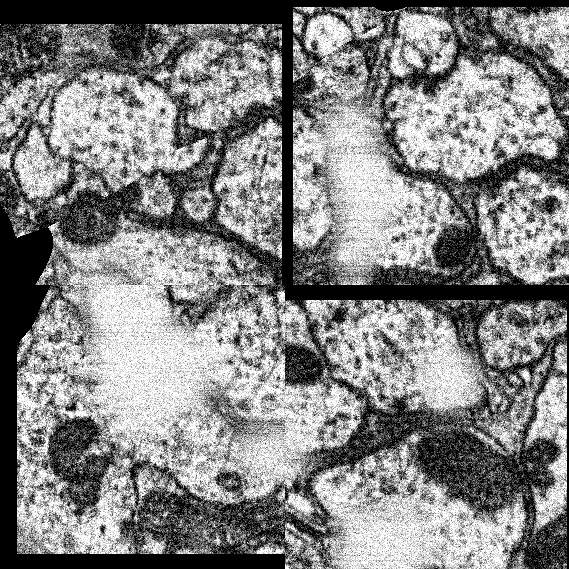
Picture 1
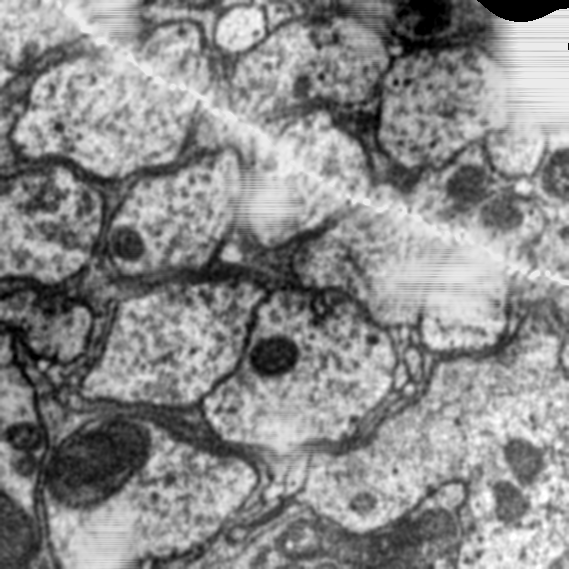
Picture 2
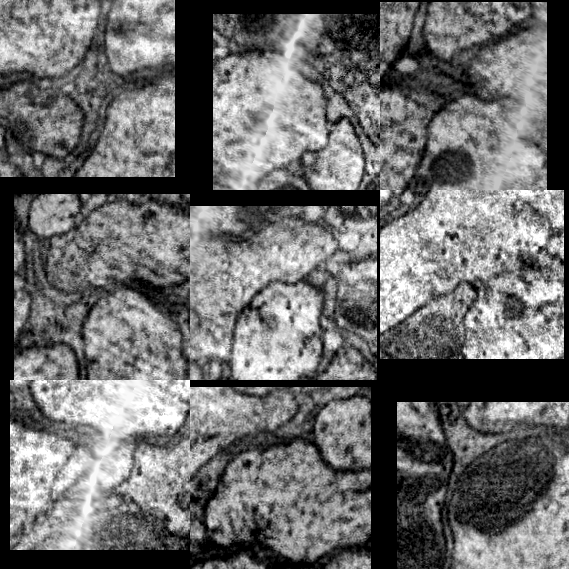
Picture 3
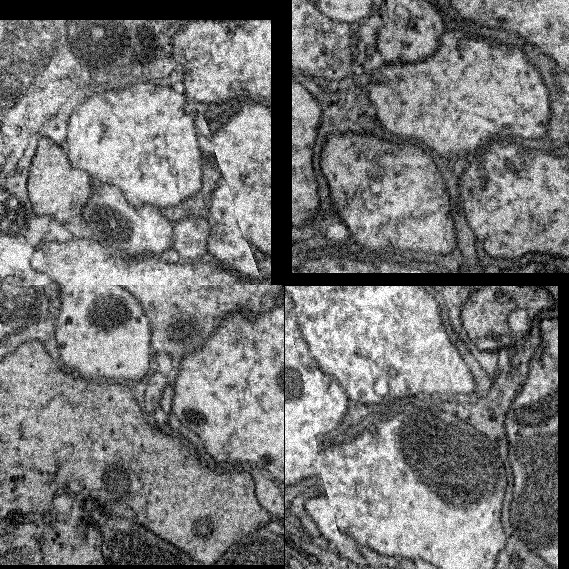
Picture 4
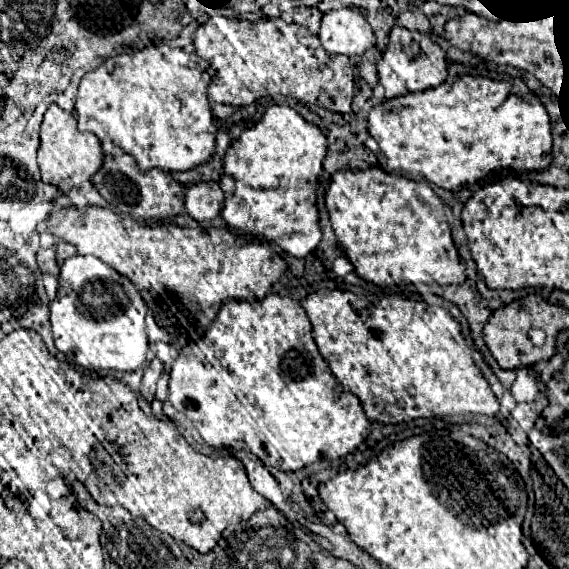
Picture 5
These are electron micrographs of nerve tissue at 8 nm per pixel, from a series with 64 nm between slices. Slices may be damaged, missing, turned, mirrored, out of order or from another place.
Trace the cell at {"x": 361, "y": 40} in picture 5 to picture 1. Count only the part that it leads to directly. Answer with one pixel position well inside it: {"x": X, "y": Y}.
{"x": 328, "y": 38}

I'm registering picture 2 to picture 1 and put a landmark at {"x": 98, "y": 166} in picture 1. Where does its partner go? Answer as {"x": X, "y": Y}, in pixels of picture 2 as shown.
{"x": 461, "y": 138}

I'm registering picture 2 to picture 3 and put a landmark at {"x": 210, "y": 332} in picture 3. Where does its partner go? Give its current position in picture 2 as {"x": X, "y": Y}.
{"x": 397, "y": 302}

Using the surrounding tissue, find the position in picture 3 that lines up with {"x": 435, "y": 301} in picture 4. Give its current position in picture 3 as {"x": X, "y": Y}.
{"x": 103, "y": 108}

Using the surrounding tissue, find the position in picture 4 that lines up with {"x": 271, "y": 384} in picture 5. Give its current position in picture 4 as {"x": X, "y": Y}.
{"x": 277, "y": 399}

